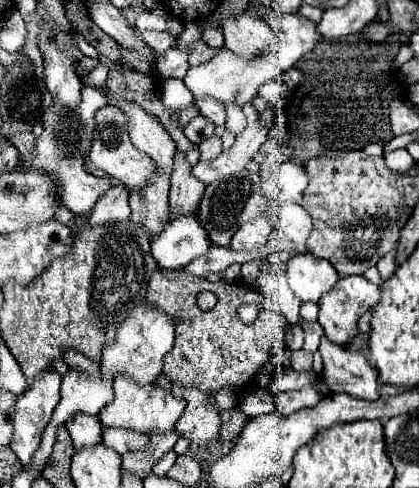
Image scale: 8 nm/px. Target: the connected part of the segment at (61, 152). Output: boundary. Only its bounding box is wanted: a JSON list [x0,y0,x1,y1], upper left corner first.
[24,86,112,216]

